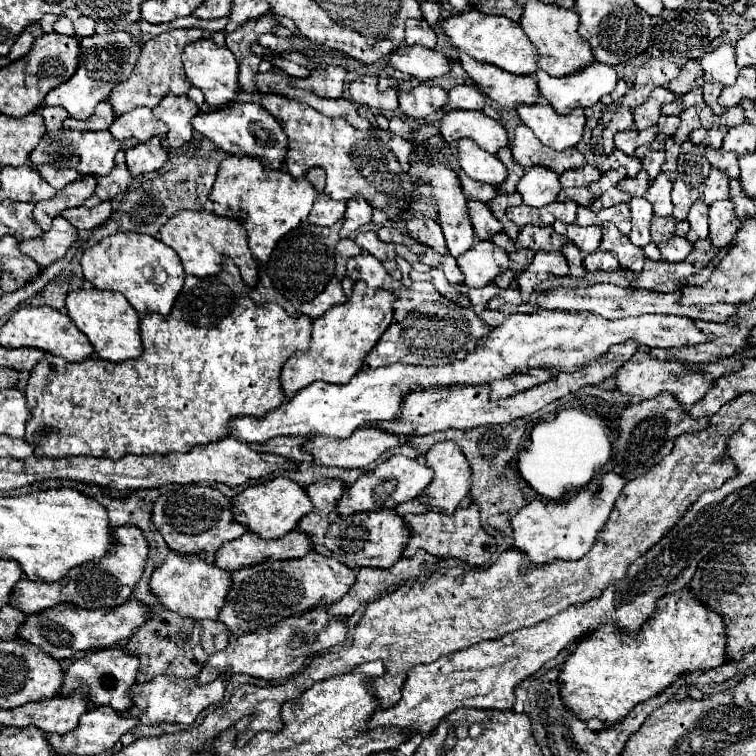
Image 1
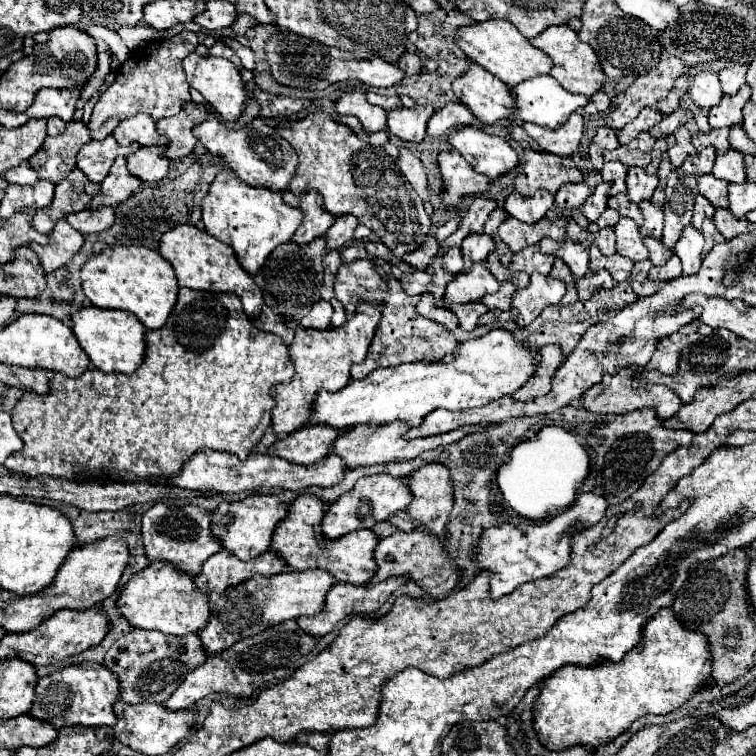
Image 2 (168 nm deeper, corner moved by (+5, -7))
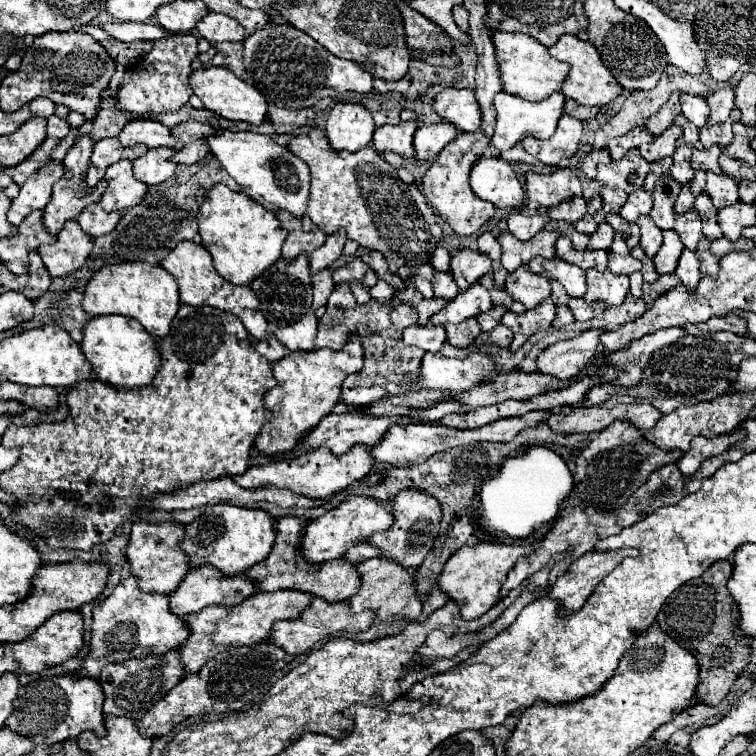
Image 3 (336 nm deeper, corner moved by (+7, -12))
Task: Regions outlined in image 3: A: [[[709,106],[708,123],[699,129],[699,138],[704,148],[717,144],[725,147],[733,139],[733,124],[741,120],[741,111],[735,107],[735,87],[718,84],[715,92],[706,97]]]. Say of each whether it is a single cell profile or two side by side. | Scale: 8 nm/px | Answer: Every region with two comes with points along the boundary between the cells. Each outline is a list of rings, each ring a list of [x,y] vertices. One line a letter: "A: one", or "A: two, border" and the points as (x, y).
A: two, border (735, 107), (724, 121), (708, 123)

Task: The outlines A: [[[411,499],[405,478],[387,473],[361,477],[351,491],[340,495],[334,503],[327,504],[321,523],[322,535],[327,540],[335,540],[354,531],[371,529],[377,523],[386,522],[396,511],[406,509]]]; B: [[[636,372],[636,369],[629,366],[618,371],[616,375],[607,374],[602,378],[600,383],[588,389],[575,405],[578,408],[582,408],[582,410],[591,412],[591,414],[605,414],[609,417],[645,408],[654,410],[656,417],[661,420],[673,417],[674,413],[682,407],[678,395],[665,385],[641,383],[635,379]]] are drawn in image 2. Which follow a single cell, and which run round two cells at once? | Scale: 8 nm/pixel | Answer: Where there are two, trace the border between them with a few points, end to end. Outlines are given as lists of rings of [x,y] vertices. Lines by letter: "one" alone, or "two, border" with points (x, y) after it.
A: one
B: one

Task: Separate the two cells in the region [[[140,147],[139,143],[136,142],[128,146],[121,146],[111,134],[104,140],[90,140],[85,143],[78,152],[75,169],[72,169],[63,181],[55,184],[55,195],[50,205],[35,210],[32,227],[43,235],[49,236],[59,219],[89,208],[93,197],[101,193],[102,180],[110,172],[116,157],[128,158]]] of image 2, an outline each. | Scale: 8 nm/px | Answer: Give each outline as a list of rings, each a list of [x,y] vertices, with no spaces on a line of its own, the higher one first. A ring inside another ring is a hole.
[[[111,134],[104,140],[90,140],[78,152],[75,168],[82,171],[91,182],[101,184],[116,157],[128,158],[140,147],[136,142],[121,146]]]
[[[77,168],[72,169],[66,178],[55,184],[55,195],[50,205],[35,210],[32,227],[49,236],[59,219],[89,208],[94,196],[101,193],[101,184],[90,179]]]

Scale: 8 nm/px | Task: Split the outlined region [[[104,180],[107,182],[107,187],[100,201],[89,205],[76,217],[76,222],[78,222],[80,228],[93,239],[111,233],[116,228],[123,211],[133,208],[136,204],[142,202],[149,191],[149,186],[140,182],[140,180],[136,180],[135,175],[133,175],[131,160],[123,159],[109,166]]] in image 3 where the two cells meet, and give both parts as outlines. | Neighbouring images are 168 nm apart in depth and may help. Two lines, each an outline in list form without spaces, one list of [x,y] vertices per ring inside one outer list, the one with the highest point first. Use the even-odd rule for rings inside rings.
[[[123,159],[109,166],[104,180],[107,187],[97,205],[106,212],[123,213],[142,202],[149,191],[149,186],[133,175],[131,160]]]
[[[94,203],[80,212],[80,215],[76,217],[76,222],[88,236],[96,239],[111,233],[116,228],[121,216],[120,212],[106,212],[97,203]]]

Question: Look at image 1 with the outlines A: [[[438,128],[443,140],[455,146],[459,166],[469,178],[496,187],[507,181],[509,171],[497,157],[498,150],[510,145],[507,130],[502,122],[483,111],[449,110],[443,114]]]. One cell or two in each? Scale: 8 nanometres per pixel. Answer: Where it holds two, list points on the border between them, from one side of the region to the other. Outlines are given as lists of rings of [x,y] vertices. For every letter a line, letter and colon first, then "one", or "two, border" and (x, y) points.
A: two, border (455, 145), (462, 137), (469, 137), (483, 149), (496, 155)

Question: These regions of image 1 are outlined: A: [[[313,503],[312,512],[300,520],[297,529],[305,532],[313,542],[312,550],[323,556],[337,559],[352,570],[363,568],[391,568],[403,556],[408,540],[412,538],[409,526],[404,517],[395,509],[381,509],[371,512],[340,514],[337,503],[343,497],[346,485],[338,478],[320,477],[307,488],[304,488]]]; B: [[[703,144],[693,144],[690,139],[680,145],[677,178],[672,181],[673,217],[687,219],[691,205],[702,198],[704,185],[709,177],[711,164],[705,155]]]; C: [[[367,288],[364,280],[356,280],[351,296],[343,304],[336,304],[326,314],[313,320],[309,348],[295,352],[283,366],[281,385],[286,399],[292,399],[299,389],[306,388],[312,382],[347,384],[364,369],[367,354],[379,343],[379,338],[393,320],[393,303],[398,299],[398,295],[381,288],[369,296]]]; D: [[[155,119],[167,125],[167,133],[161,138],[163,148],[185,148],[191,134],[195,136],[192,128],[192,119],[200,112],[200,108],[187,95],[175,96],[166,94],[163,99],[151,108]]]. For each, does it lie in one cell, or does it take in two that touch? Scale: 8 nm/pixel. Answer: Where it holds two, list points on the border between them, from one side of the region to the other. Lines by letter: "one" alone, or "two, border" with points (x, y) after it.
A: one
B: one
C: one
D: one

